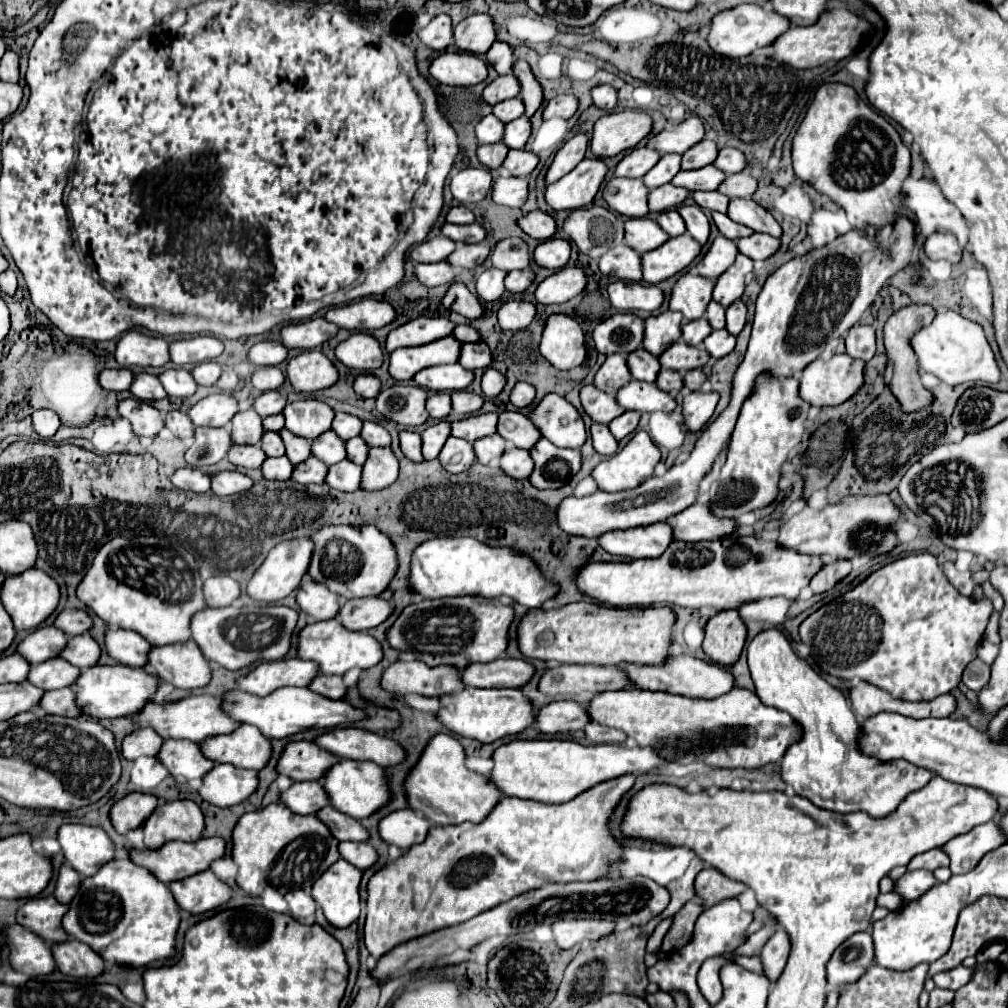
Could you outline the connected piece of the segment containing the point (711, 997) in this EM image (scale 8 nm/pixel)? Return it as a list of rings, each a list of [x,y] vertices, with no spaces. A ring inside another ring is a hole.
[[[714,957],[714,959],[708,959],[702,965],[702,969],[698,971],[698,983],[700,983],[698,987],[710,1005],[716,1005],[722,999],[723,987],[720,983],[720,969],[728,963],[734,963],[734,959]]]

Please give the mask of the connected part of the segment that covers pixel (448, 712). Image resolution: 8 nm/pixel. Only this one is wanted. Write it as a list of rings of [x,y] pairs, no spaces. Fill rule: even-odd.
[[[464,687],[458,693],[442,695],[440,697],[442,707],[436,711],[436,719],[450,729],[452,733],[460,737],[478,739],[482,743],[492,743],[496,739],[502,739],[504,735],[518,733],[532,725],[534,711],[530,701],[518,691],[518,689],[474,689]]]

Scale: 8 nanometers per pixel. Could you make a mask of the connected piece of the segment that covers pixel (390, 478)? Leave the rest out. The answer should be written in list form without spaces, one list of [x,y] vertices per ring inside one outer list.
[[[370,447],[368,459],[362,465],[360,489],[378,491],[390,487],[398,477],[398,459],[390,447]]]

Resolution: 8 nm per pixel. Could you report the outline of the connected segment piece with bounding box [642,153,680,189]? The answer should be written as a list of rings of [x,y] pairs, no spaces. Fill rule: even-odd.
[[[666,153],[660,157],[660,161],[648,171],[648,175],[642,181],[648,189],[656,189],[664,183],[670,183],[678,171],[680,171],[680,155]]]

